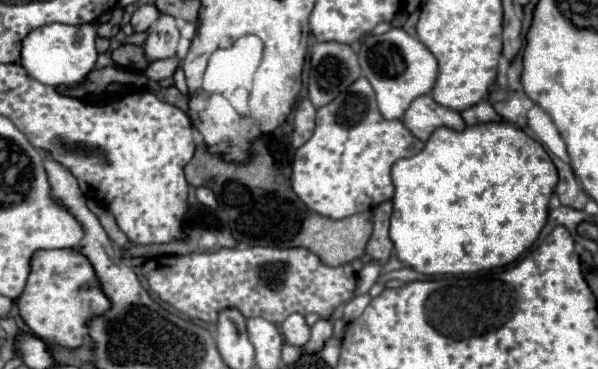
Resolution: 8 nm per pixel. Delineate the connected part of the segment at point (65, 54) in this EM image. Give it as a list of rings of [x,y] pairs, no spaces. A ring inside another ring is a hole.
[[[47,24],[41,26],[23,40],[21,50],[21,66],[27,70],[31,78],[47,86],[67,86],[75,88],[83,84],[89,72],[95,70],[97,62],[96,41],[97,24],[83,24],[83,26],[67,26],[67,24]]]

